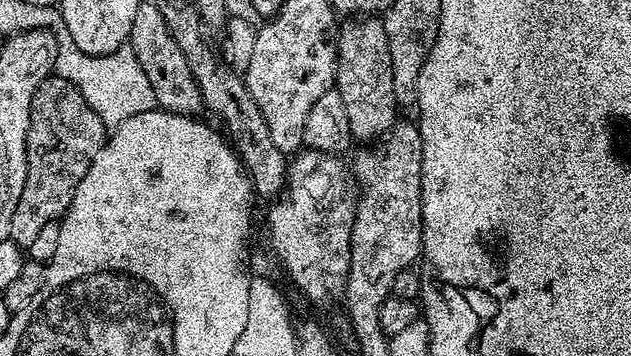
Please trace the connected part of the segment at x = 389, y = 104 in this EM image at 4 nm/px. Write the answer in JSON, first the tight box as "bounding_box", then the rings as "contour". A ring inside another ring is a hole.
{"bounding_box":[335,16,397,143],"contour":[[[378,16],[359,19],[356,25],[340,24],[337,29],[337,71],[335,88],[349,114],[351,136],[359,143],[374,143],[386,137],[397,120],[397,102],[393,87],[393,59],[389,59],[389,39]]]}

